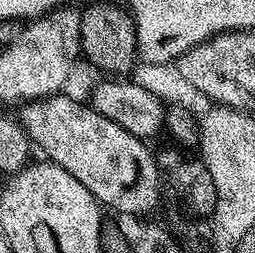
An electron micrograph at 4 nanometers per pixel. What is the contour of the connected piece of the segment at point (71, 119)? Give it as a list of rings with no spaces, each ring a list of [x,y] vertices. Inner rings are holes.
[[[68,94],[45,96],[42,100],[27,101],[21,107],[24,109],[18,115],[18,120],[29,141],[35,147],[37,144],[48,155],[45,157],[51,163],[62,166],[66,174],[74,174],[74,178],[78,178],[78,182],[82,182],[82,186],[86,186],[86,190],[90,190],[90,194],[94,194],[96,201],[105,209],[113,208],[114,211],[125,212],[128,216],[140,216],[143,212],[150,211],[162,200],[160,172],[156,168],[153,149],[148,149],[149,145],[134,134],[122,130],[118,122],[110,122],[110,118],[98,114],[87,103],[84,104],[71,100]]]

